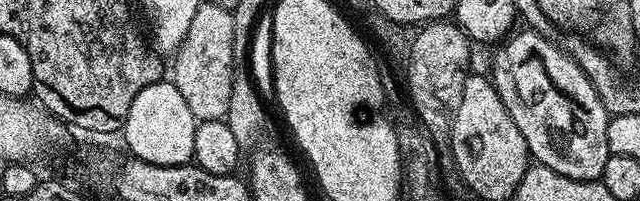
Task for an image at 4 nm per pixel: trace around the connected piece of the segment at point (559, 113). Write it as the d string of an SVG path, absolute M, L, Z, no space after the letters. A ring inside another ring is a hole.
M529 29L521 30L515 30L505 42L493 48L494 60L490 63L490 71L488 70L488 78L496 93L500 93L504 109L508 109L512 121L516 121L516 129L524 133L524 141L535 164L552 169L564 177L572 177L576 181L601 180L604 165L610 156L608 125L611 116L606 106L598 100L592 81L588 81L584 69L580 69L573 57L542 35Z

